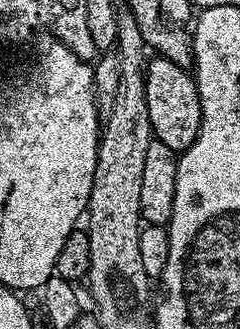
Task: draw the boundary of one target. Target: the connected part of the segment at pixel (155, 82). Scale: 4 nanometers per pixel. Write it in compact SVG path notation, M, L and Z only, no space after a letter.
M156 55L145 64L145 102L149 110L151 134L154 139L165 142L169 150L182 154L199 136L201 126L201 102L194 75L188 69Z

